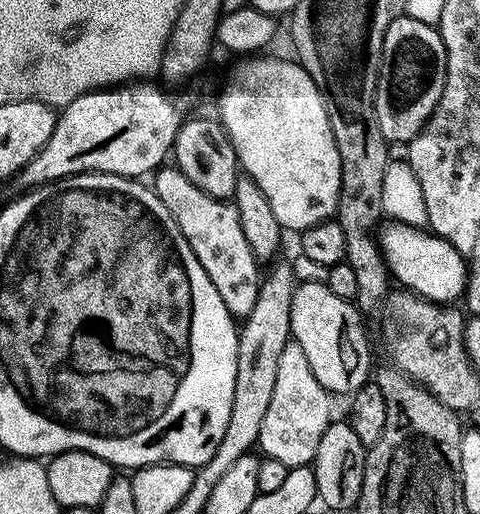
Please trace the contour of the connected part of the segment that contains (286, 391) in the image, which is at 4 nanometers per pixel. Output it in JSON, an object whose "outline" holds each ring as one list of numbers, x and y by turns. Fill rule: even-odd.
{"outline":[[288,341,281,361,277,361,277,385,273,385,273,397,261,422,258,450,268,459,282,461,289,469,308,466,314,460,317,445,321,445,325,429,333,422,331,402,332,396,313,377,301,345]]}

